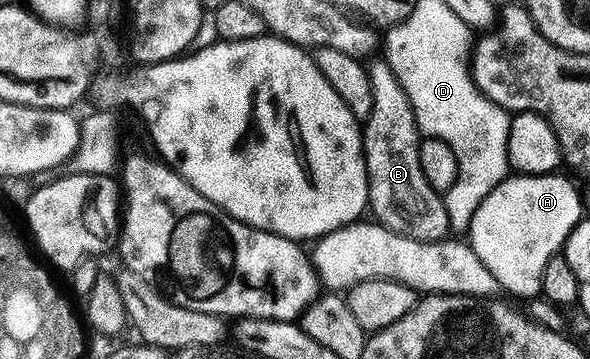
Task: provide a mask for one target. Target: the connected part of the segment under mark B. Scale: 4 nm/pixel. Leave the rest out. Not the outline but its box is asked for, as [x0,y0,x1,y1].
[362,62,452,243]

